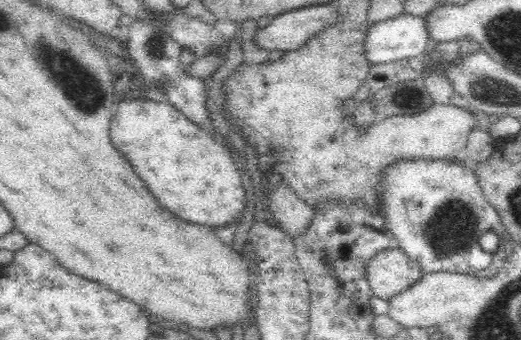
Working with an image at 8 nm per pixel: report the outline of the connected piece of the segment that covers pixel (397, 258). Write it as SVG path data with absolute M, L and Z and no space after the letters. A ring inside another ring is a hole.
M387 247L365 266L365 277L374 296L388 300L409 288L423 276L423 269L400 247Z

